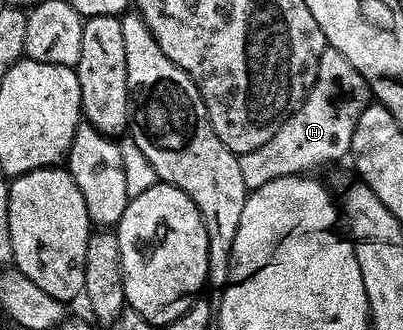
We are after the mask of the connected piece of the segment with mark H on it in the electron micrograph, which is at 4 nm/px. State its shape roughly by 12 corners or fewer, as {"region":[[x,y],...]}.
{"region":[[325,44],[299,109],[239,155],[248,191],[350,155],[373,98]]}

